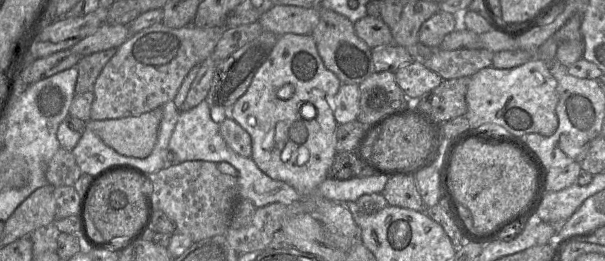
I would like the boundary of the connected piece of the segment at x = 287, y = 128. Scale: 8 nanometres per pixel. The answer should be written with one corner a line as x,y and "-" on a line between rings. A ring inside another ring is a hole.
284,34
278,36
267,59
228,116
250,135
251,158
263,173
291,185
302,199
314,200
316,210
310,215
328,232
359,239
359,227
348,206
317,194
318,186
329,177
337,153
338,124
332,102
341,84
337,76
325,67
311,35

